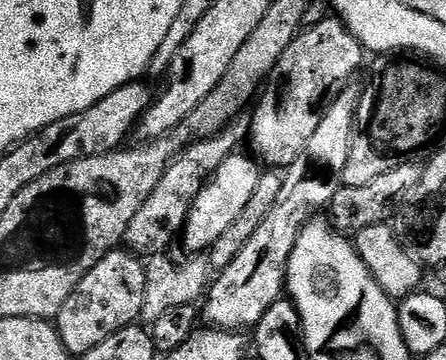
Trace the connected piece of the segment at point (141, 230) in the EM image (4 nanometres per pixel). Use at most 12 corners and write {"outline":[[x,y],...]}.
{"outline":[[250,122],[187,145],[144,199],[124,238],[142,259],[167,252],[196,195]]}

